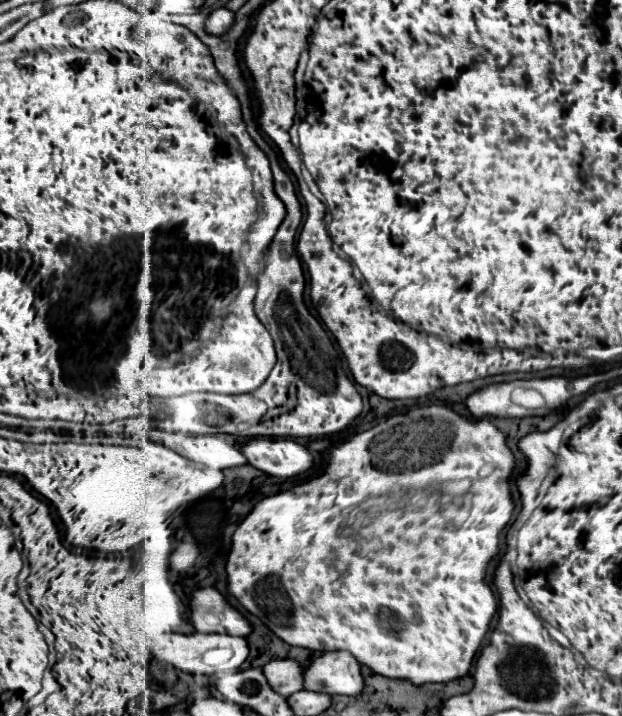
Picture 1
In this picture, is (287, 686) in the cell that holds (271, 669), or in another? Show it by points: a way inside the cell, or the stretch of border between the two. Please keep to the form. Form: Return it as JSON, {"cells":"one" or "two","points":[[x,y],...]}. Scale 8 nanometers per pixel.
{"cells":"one","points":[[292,685]]}

